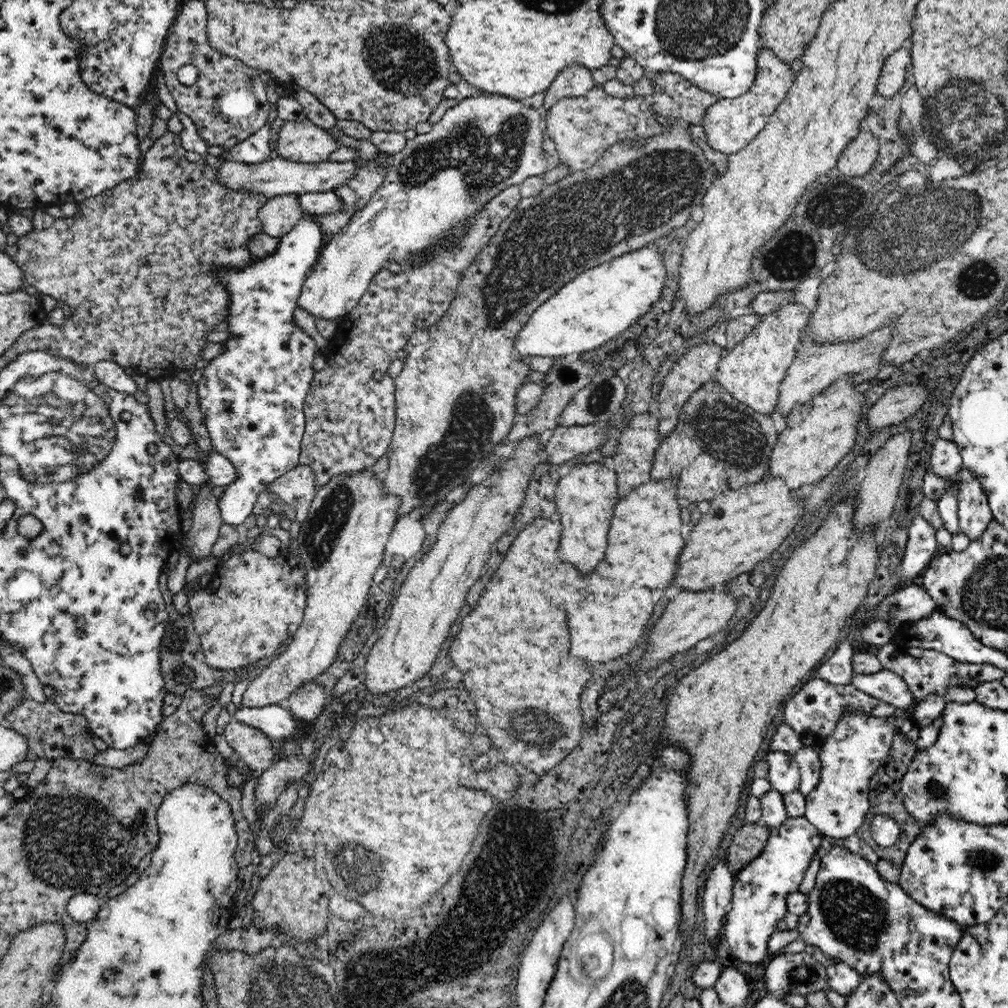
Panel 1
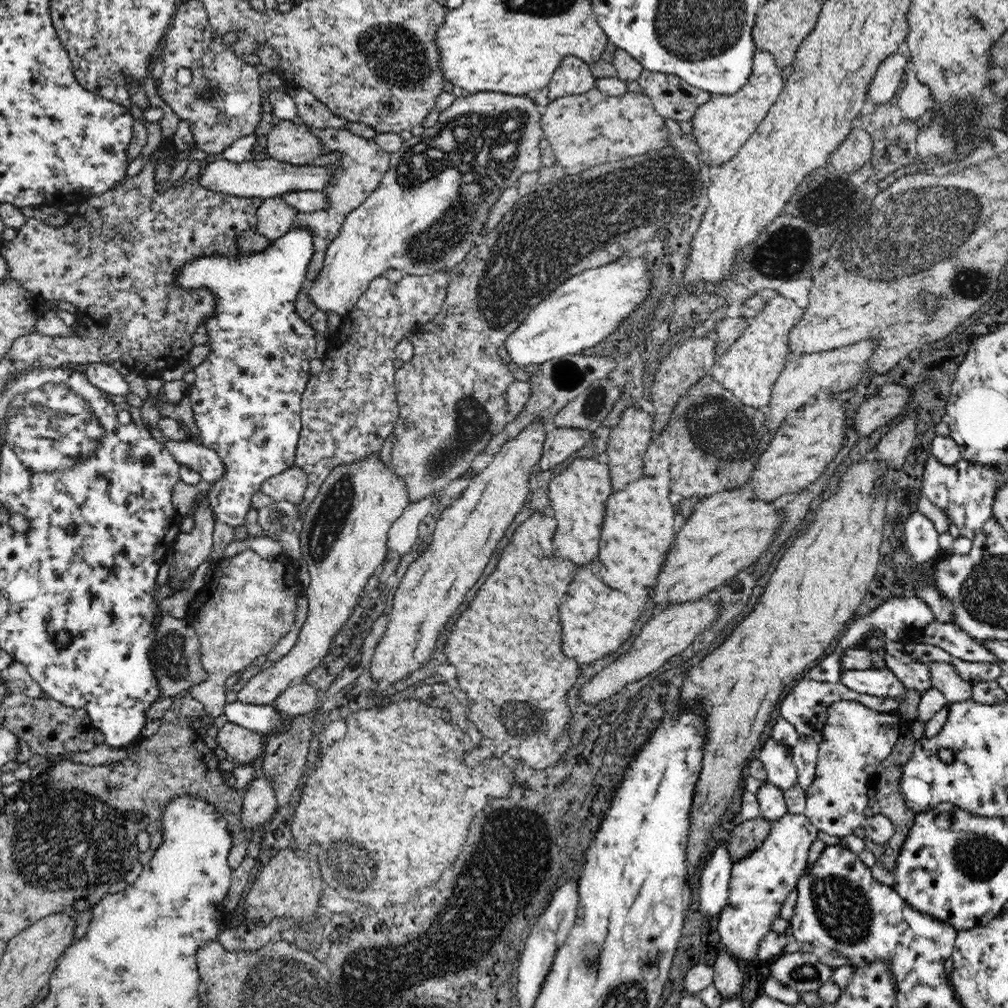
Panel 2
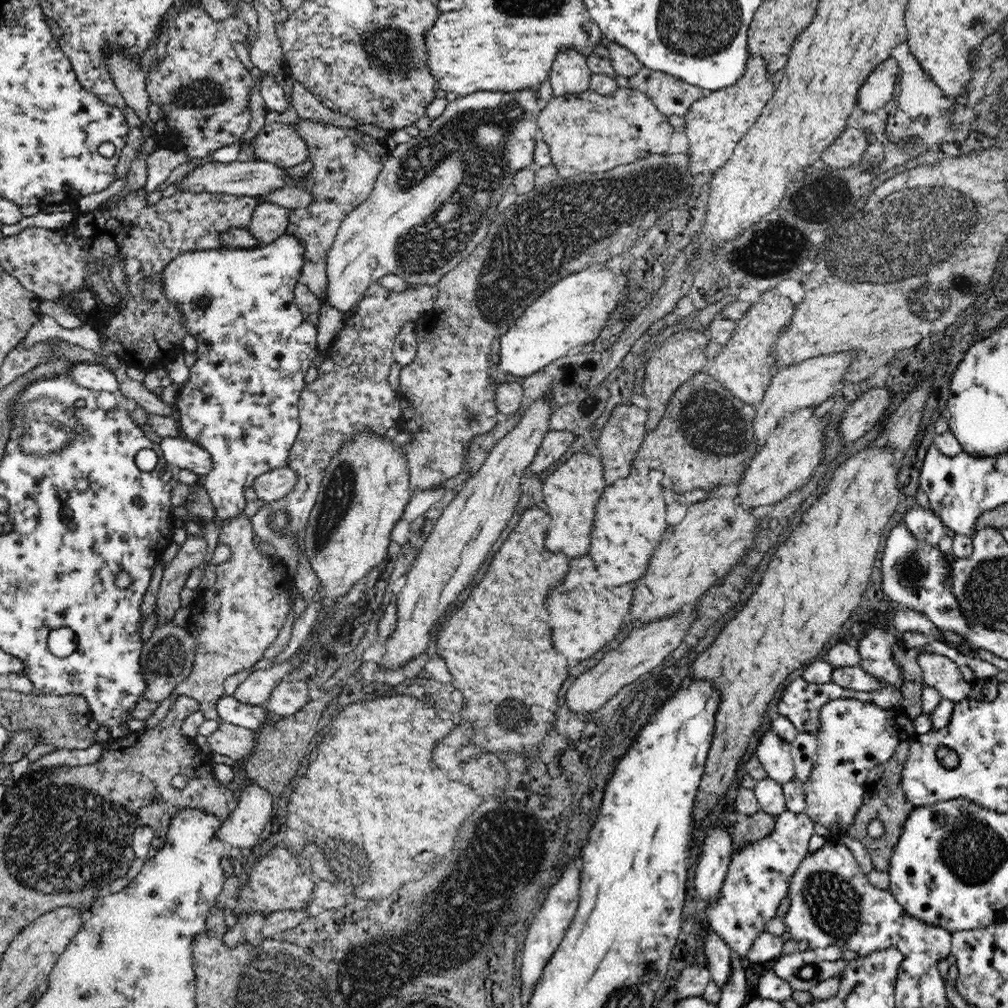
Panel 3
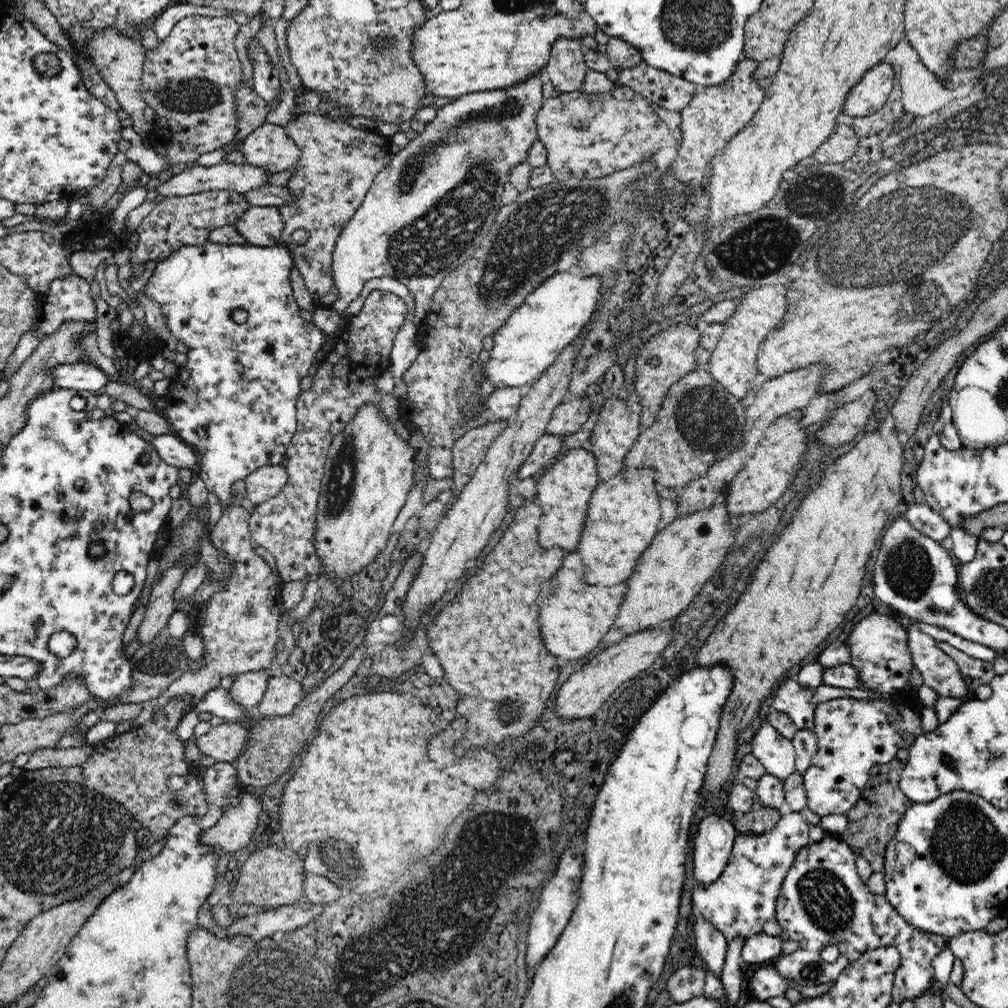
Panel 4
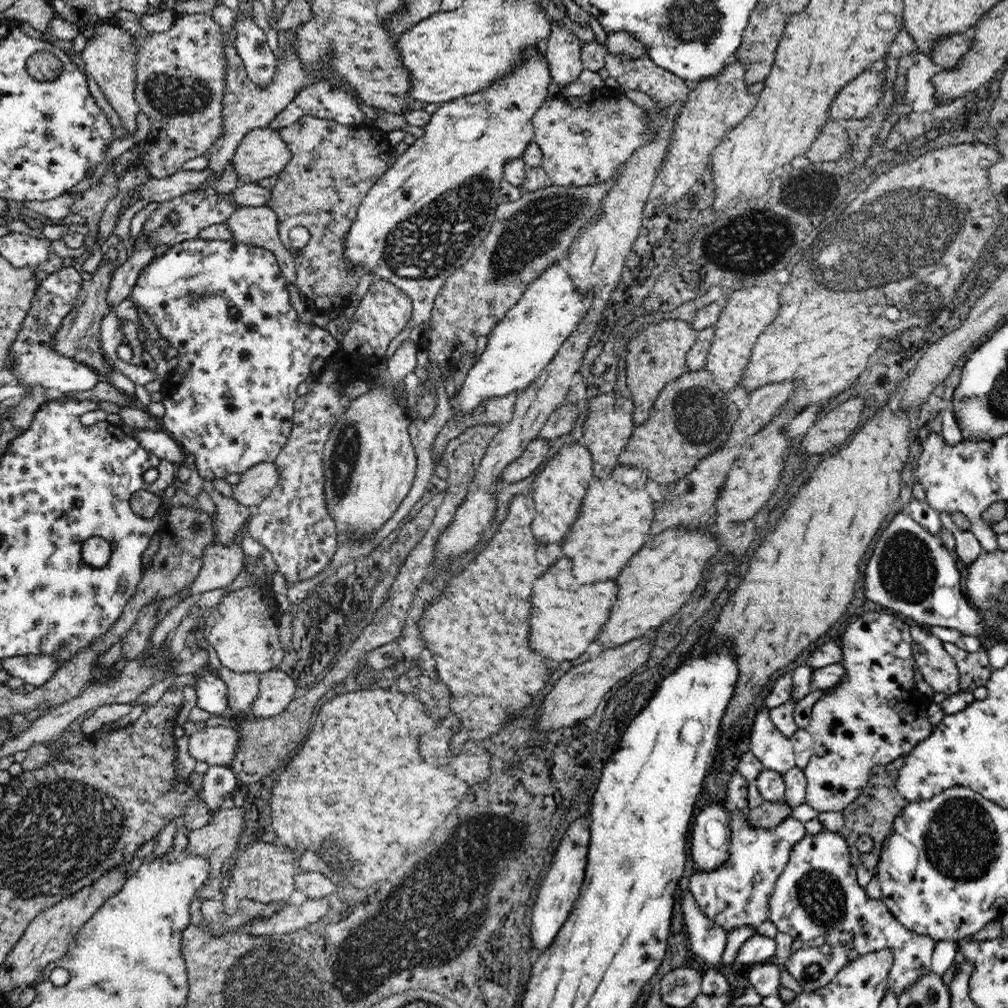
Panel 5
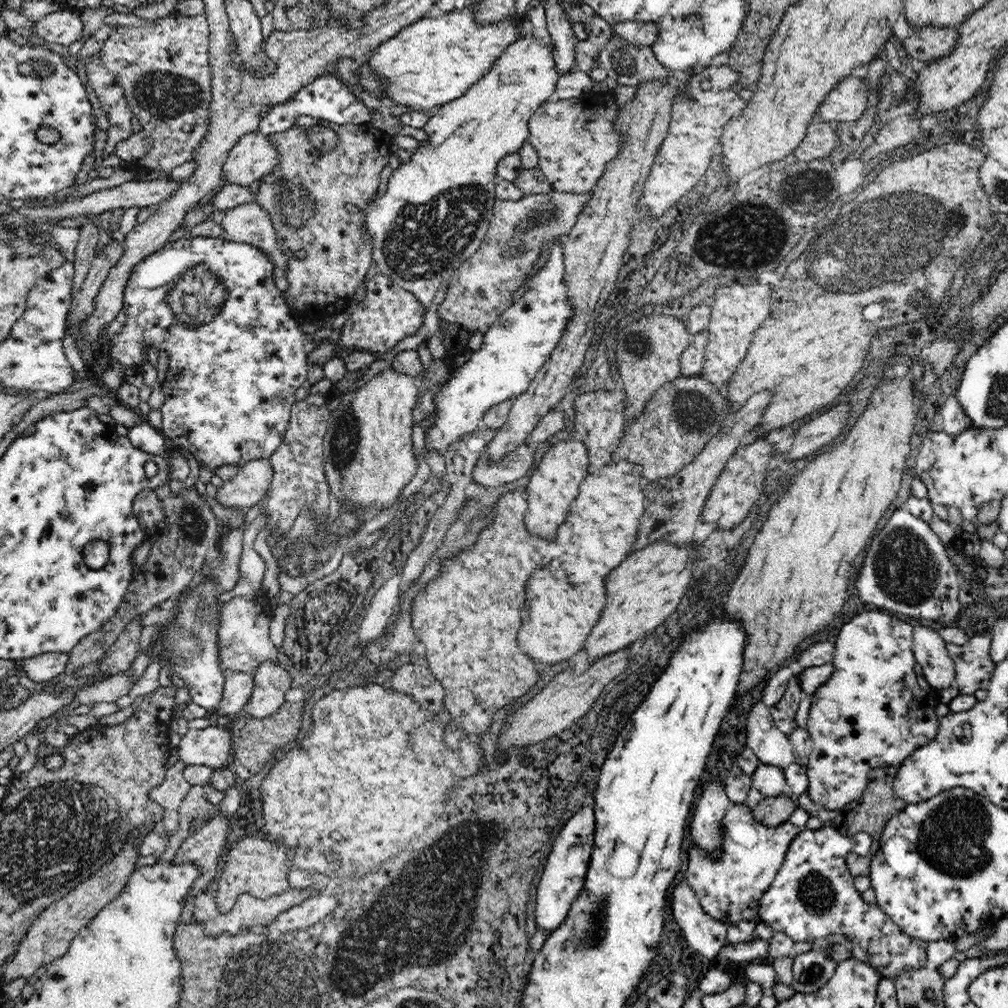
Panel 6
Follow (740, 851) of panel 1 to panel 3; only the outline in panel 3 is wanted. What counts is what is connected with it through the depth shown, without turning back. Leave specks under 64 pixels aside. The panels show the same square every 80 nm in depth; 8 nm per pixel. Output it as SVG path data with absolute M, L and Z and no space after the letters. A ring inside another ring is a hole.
M762 810L752 814L752 816L740 817L740 820L730 826L734 851L738 851L738 848L742 848L746 844L752 844L766 838L774 830L775 820L776 816L770 816Z

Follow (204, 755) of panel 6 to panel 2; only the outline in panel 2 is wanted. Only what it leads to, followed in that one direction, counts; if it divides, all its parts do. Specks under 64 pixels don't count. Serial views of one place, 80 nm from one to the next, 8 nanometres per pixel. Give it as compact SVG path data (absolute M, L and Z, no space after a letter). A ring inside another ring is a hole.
M228 721L218 730L217 739L215 739L216 751L232 759L236 765L252 765L264 752L263 738L264 736L256 731Z

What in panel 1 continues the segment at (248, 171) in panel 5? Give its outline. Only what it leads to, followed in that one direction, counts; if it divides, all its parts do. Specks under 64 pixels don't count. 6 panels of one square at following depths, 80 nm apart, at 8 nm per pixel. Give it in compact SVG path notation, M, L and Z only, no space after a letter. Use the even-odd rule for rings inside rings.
M306 120L286 121L278 132L274 148L280 157L301 163L320 163L341 147L339 140L324 128Z

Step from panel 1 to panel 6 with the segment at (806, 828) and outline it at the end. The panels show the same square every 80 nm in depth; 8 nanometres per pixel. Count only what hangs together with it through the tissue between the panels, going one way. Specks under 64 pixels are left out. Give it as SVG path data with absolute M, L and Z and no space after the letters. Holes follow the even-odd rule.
M732 804L722 818L722 848L714 857L708 857L704 850L691 841L688 868L685 880L696 893L699 903L714 920L732 925L740 920L758 920L758 902L776 878L790 842L802 829L789 820L770 828L760 824L745 804Z

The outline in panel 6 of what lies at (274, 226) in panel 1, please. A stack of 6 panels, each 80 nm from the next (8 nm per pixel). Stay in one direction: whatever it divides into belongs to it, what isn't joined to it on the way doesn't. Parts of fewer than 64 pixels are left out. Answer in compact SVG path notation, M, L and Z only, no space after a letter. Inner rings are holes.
M256 203L242 204L225 212L222 230L232 242L250 244L269 253L278 268L286 270L288 255L276 241L270 213Z

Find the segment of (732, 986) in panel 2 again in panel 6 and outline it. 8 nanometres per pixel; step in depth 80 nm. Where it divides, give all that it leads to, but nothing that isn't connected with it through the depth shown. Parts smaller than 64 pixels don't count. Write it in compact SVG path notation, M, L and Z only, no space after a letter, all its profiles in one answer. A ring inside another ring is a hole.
M685 879L674 887L669 908L689 946L715 963L722 946L727 944L727 925L706 914Z

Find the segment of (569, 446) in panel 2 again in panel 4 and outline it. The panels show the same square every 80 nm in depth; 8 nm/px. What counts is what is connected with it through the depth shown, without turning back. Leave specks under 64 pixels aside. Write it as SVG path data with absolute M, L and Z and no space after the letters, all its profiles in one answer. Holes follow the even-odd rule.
M550 433L542 435L540 439L536 440L526 462L514 472L515 480L540 473L542 468L546 468L562 452L562 442L564 442L564 437L560 435L554 436Z

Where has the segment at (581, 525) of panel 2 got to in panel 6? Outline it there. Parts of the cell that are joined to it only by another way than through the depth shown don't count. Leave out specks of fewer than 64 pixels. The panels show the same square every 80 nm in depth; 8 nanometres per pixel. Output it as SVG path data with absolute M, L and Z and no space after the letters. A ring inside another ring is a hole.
M576 438L553 444L543 455L537 468L533 470L524 493L527 504L530 504L524 522L532 534L550 538L554 536L554 532L558 532L558 526L570 512L572 500L578 496L582 480L589 475L588 462L588 449Z

